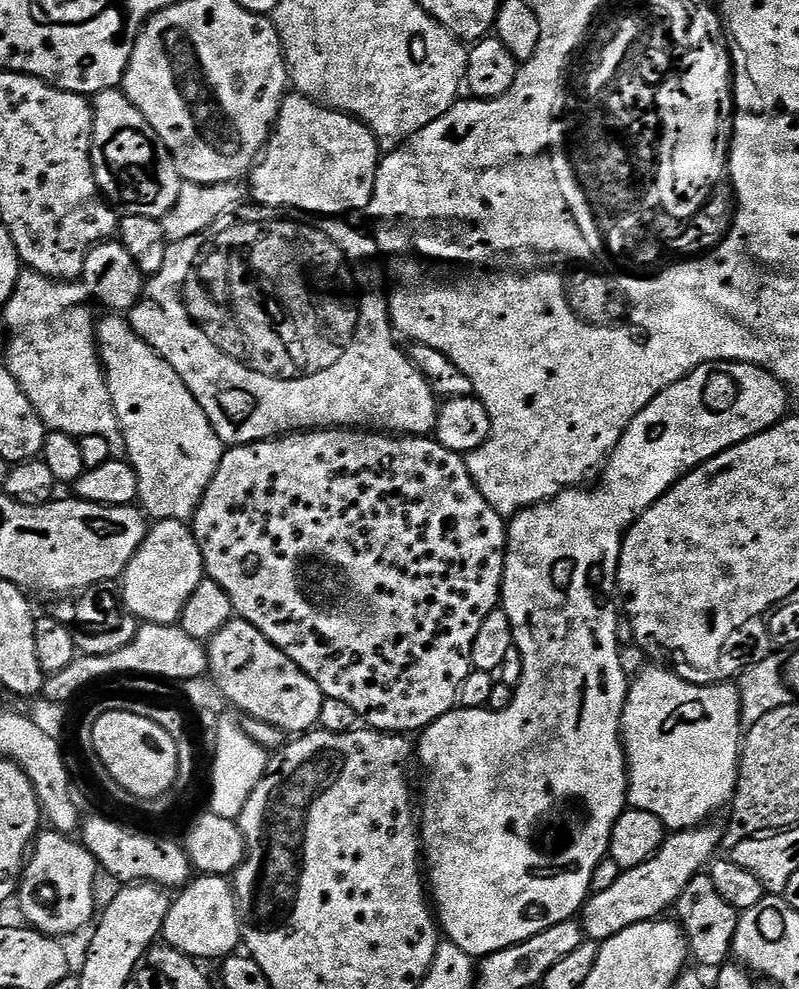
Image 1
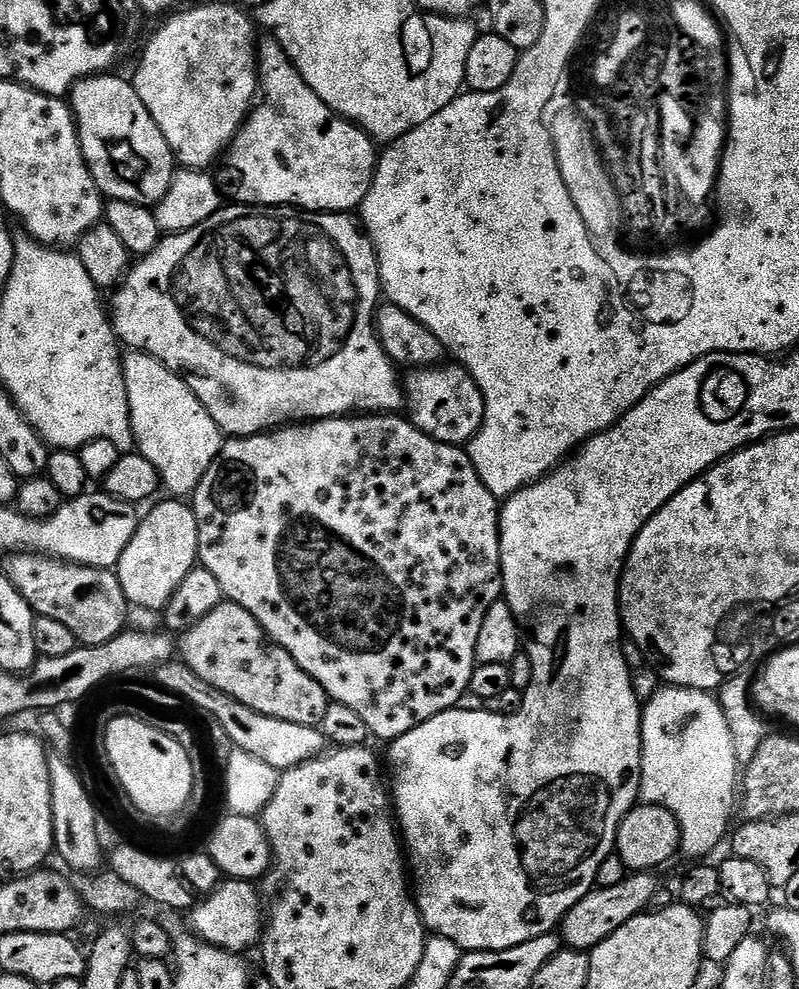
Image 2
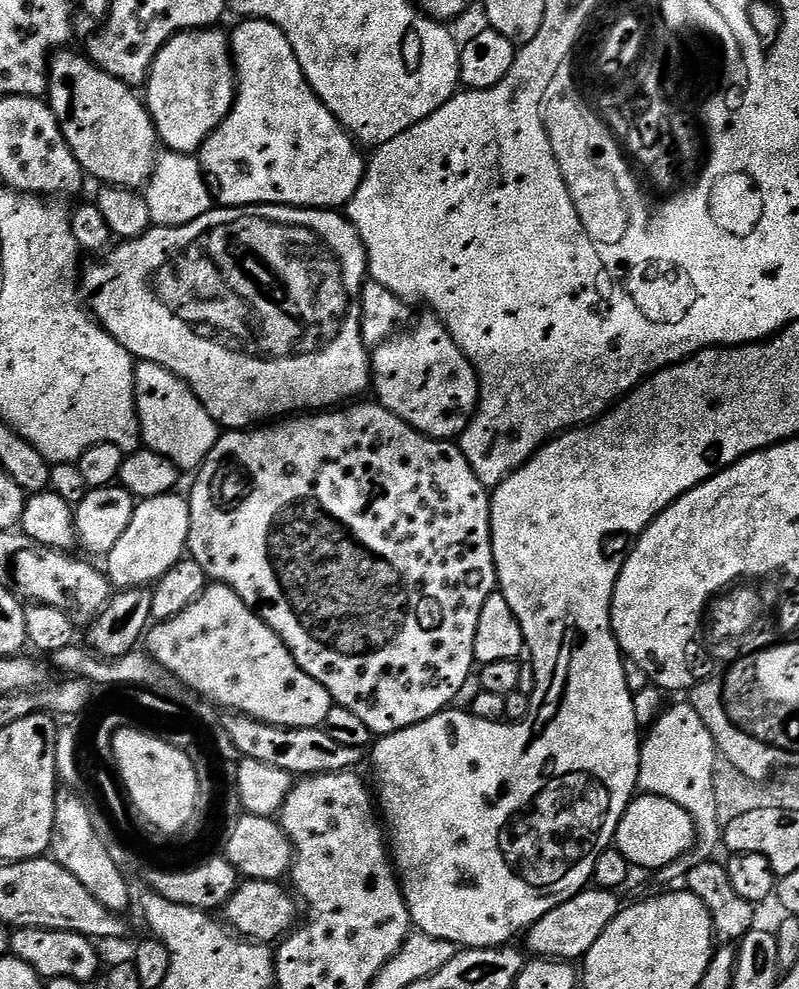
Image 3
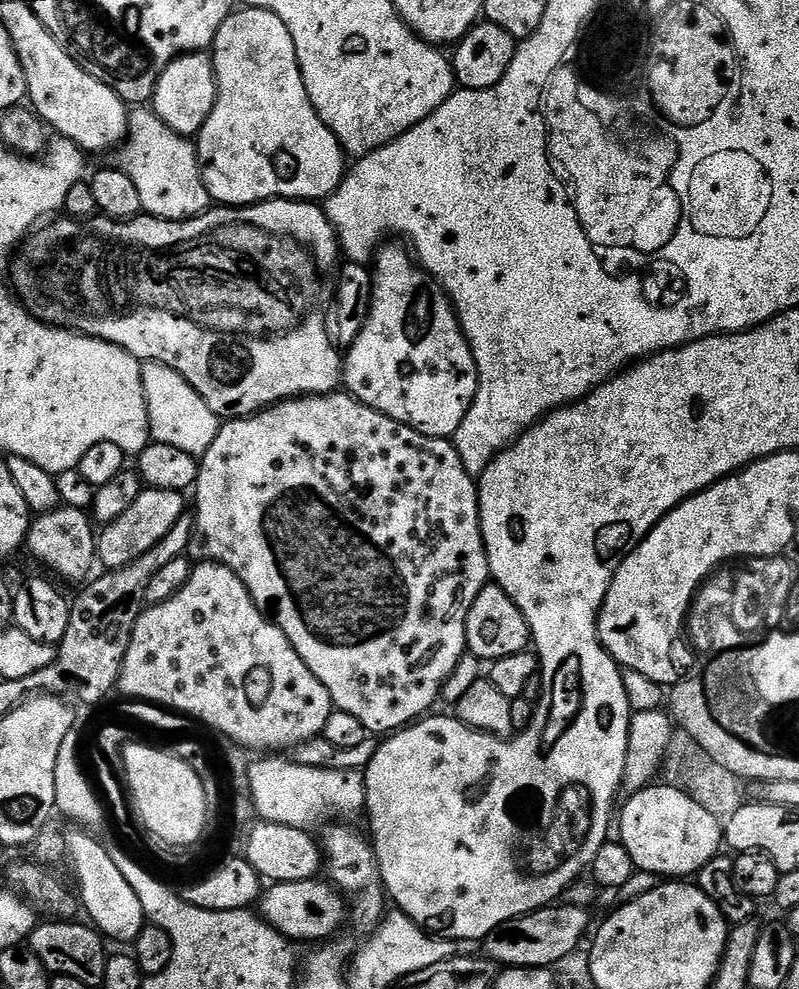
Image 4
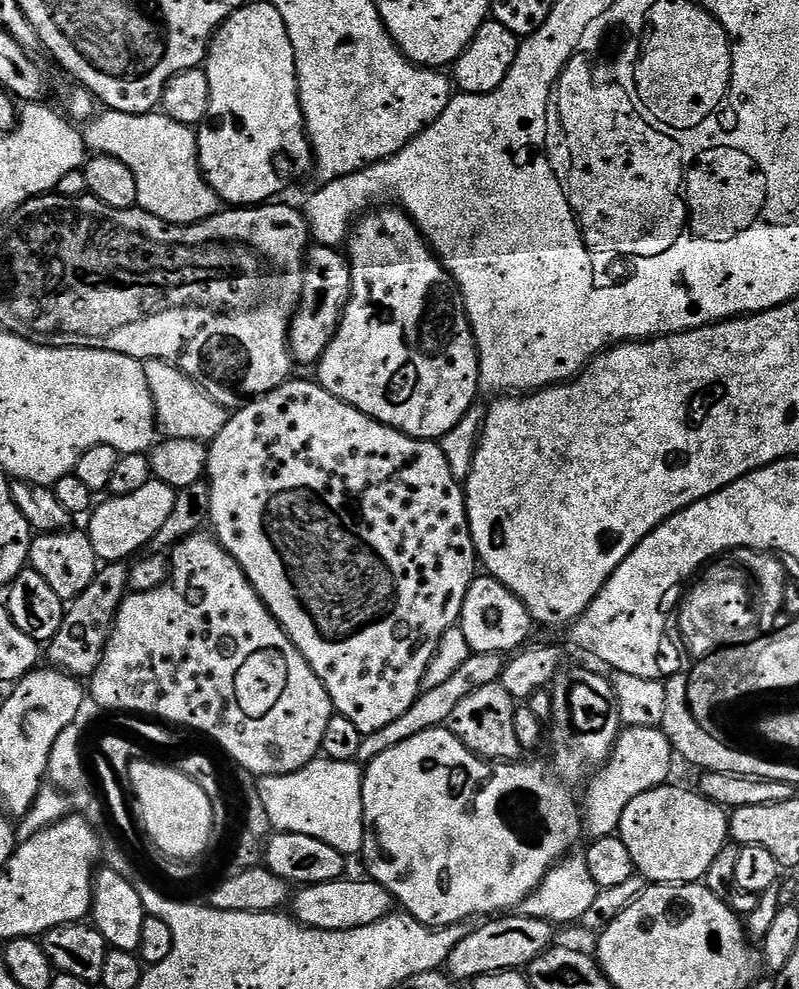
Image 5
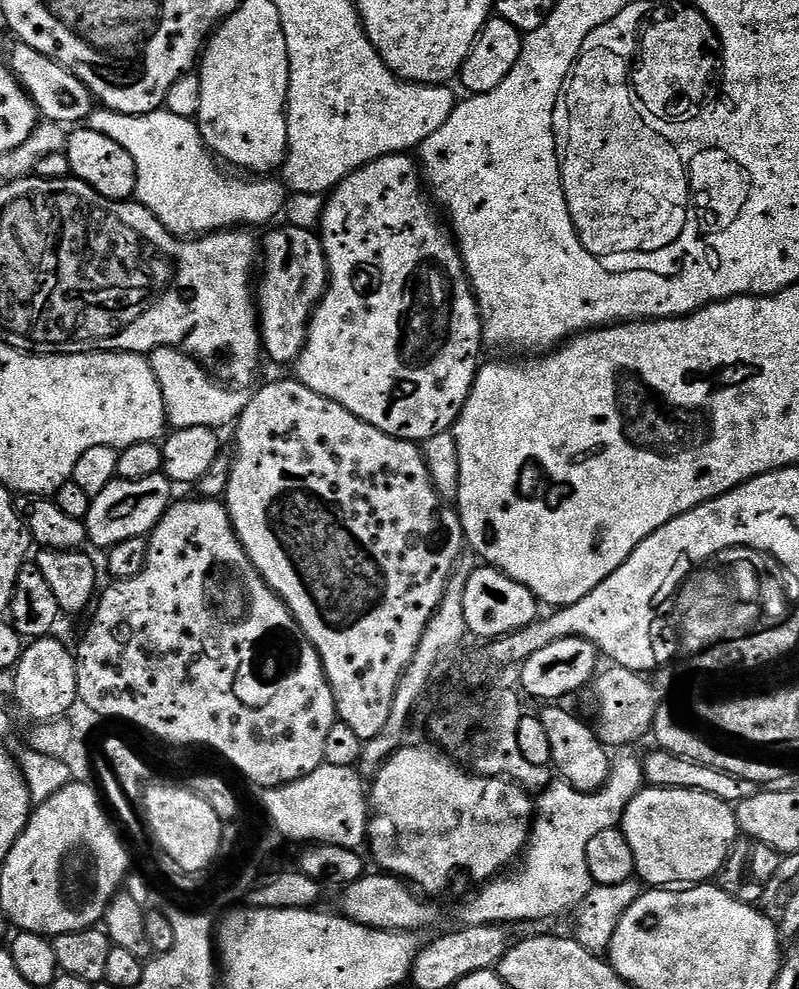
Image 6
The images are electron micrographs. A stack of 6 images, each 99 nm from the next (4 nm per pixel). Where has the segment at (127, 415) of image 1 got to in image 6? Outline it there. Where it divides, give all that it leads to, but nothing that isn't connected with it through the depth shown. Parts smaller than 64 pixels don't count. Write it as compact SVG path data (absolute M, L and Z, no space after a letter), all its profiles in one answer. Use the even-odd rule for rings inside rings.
M179 347L155 348L150 353L154 378L158 378L158 386L162 390L164 409L168 415L168 423L173 429L206 426L217 430L223 424L235 425L248 405L249 393L244 390L233 390L223 383L217 382L207 368L187 351Z

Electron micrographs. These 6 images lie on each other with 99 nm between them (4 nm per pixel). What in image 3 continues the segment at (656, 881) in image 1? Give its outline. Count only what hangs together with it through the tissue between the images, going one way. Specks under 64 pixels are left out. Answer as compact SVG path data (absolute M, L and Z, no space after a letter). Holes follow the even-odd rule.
M592 886L570 898L570 902L562 902L562 906L550 910L528 929L527 951L532 951L531 955L536 958L579 961L590 950L590 946L602 938L602 930L606 930L606 926L610 926L612 919L620 913L622 901L616 896L619 895L615 891Z

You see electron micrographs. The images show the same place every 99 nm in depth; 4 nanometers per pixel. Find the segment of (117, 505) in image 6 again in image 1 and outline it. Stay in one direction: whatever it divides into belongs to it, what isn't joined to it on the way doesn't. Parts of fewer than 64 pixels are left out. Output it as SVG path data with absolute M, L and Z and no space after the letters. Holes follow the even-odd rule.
M158 520L149 527L144 535L142 546L130 558L122 577L122 599L137 621L146 624L176 624L179 621L190 594L206 579L204 559L191 527L183 520Z

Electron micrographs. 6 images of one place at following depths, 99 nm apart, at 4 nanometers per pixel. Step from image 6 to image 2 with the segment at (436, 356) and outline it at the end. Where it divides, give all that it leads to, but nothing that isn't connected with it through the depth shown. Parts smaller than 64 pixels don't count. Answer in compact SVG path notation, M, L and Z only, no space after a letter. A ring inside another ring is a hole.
M455 363L409 371L403 377L402 387L406 397L406 412L412 425L438 442L467 445L484 421L482 390L478 390L468 370Z

